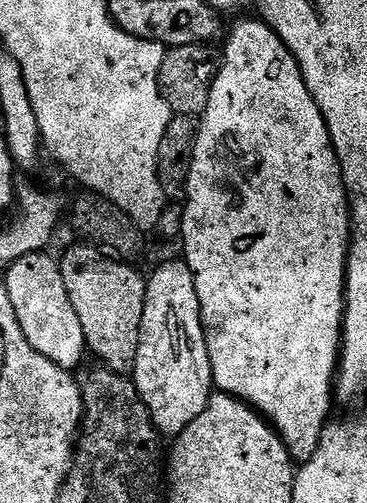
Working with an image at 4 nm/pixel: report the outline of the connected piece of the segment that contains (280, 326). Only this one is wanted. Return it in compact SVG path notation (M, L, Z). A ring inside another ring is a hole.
M254 18L241 20L231 32L226 32L227 44L221 48L221 62L212 81L208 107L198 124L199 136L195 139L193 165L189 169L185 202L182 204L181 243L187 254L187 268L195 274L199 316L203 319L212 384L222 394L231 395L254 407L283 438L292 460L306 461L313 457L313 453L317 453L317 445L332 418L333 380L343 345L343 308L347 297L347 249L351 241L349 189L343 183L343 170L335 147L331 144L325 117L321 117L321 109L317 109L317 101L313 101L293 53L269 24L263 22L262 18Z

